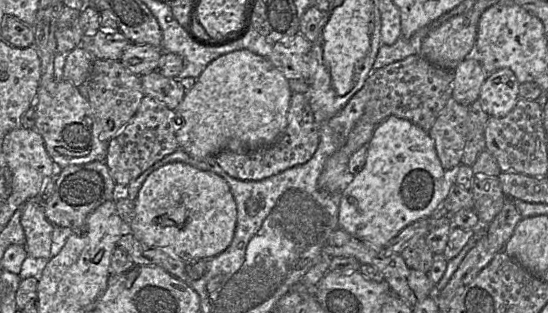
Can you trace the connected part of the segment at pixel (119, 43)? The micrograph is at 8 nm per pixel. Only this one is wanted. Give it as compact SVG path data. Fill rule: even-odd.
M100 28L94 34L84 34L80 46L94 59L119 61L129 44L129 40L120 31L108 32Z

